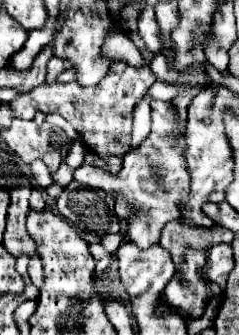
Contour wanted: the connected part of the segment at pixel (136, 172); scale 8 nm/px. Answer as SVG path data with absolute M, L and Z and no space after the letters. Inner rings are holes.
M152 101L152 133L148 135L148 139L136 149L130 151L126 155L124 161L124 169L110 179L104 177L104 171L82 163L80 169L76 169L74 179L82 185L94 187L104 191L106 195L122 195L132 213L128 219L128 239L132 243L138 243L138 247L150 247L150 243L156 243L160 239L162 227L168 221L178 219L178 199L182 199L182 195L186 195L186 187L188 187L188 179L186 179L186 167L182 167L182 163L186 163L182 151L184 151L184 137L172 137L170 129L174 129L178 125L178 115L174 115L174 111L170 111L170 103L164 101ZM154 167L158 167L158 171L162 171L162 187L158 187L158 183L154 183Z

